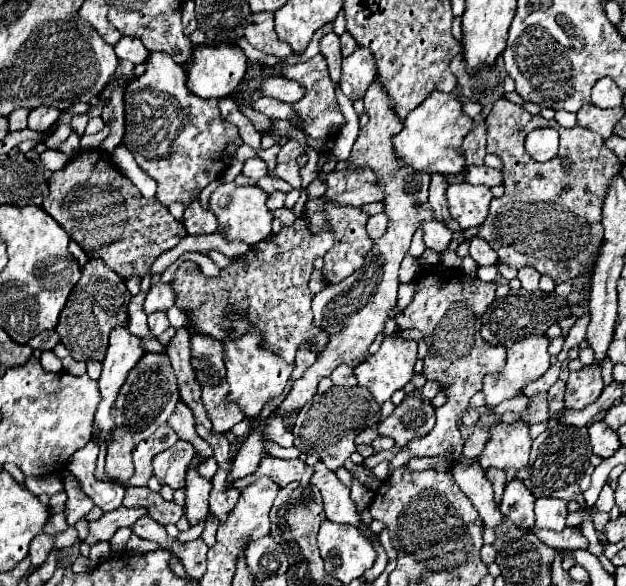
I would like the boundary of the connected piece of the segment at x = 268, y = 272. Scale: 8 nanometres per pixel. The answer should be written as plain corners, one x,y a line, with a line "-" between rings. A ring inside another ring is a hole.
298,217
294,225
282,227
280,233
268,235
258,245
250,247
244,255
234,257
228,267
220,269
218,277
206,277
194,261
182,261
170,285
176,293
176,307
186,313
188,319
186,329
208,333
210,337
220,341
224,341
230,333
242,337
250,329
258,329
262,335
262,347
282,357
286,363
294,363
294,357
302,347
302,343
308,343
310,351
320,353
328,343
328,333
314,325
312,309
310,309
314,295
308,289
308,279
310,273
314,271
312,263
318,257
324,257
332,247
332,243
334,243
334,231
330,227
324,227
318,233
314,233
312,225
304,217

